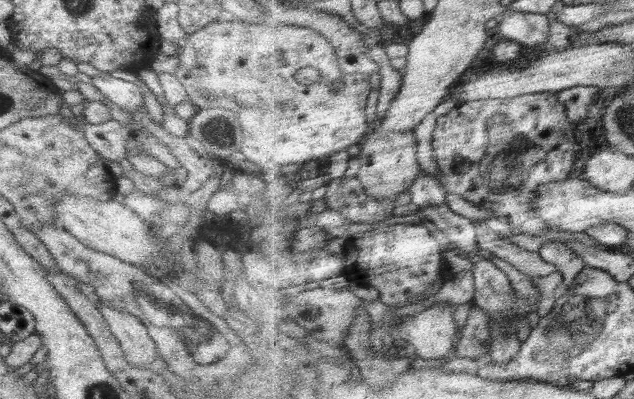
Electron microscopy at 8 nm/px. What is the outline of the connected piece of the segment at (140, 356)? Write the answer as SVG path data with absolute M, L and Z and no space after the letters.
M99 300L98 309L111 328L113 336L120 342L125 356L129 356L127 360L133 366L149 368L151 362L157 358L157 352L155 342L147 334L147 328L137 320L137 317L121 312L105 301Z

